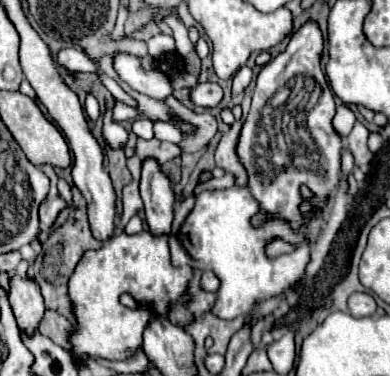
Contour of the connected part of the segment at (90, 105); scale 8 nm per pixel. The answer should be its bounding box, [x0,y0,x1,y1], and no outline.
[84,92,101,121]

